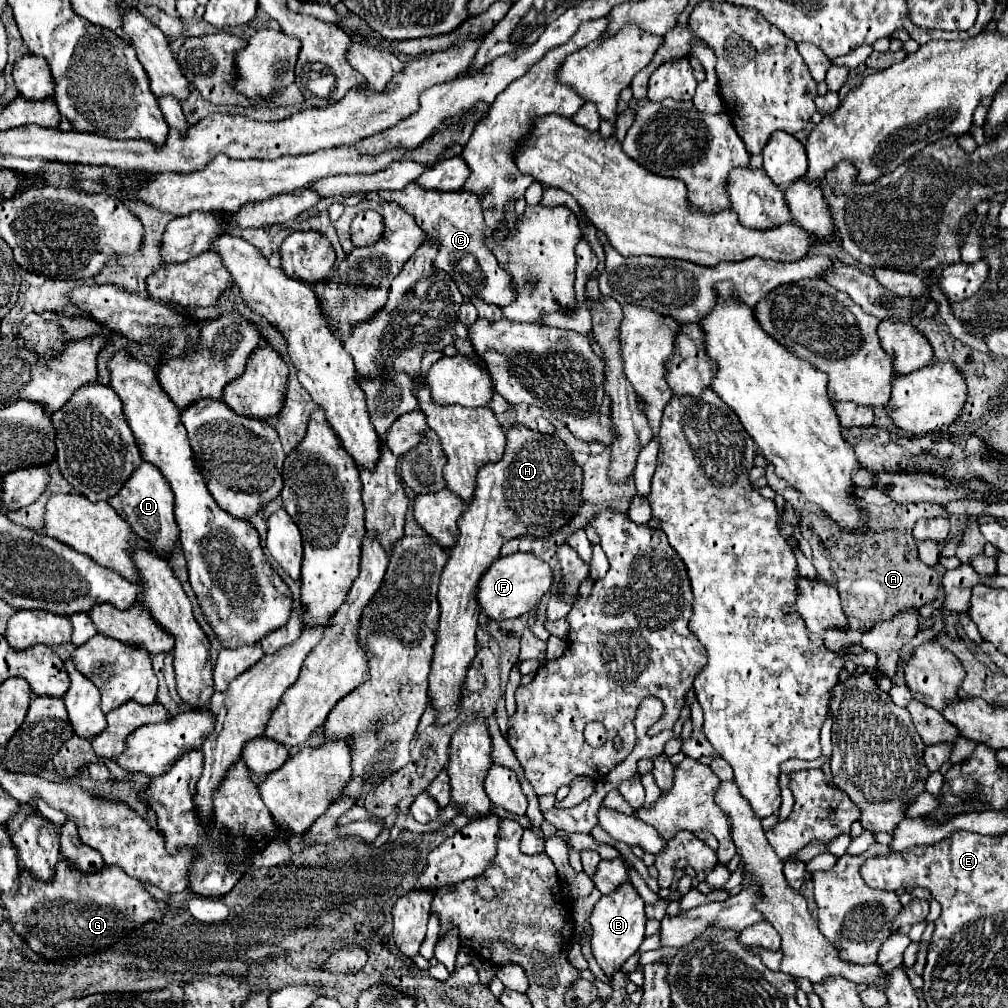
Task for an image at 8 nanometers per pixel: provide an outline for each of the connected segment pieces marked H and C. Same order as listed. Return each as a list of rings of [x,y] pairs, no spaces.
[[[513,424],[507,430],[503,458],[479,468],[473,498],[467,502],[467,508],[457,522],[459,538],[443,568],[439,584],[441,618],[429,674],[429,692],[437,722],[445,724],[457,718],[459,686],[469,662],[475,658],[473,647],[479,626],[477,586],[481,576],[499,558],[503,542],[521,536],[547,538],[563,528],[581,506],[581,488],[583,470],[573,460],[565,442],[553,434],[541,434],[521,424]]]
[[[409,182],[403,190],[395,190],[395,192],[381,190],[379,196],[385,202],[399,204],[407,214],[411,214],[417,226],[423,230],[427,242],[437,242],[439,252],[433,260],[433,266],[439,270],[445,270],[455,280],[457,288],[461,290],[465,298],[477,296],[497,306],[507,306],[513,300],[509,274],[501,270],[493,252],[483,242],[487,228],[483,222],[479,198],[475,194],[467,190],[453,190],[453,192],[427,190],[427,188],[421,188],[417,182]]]

